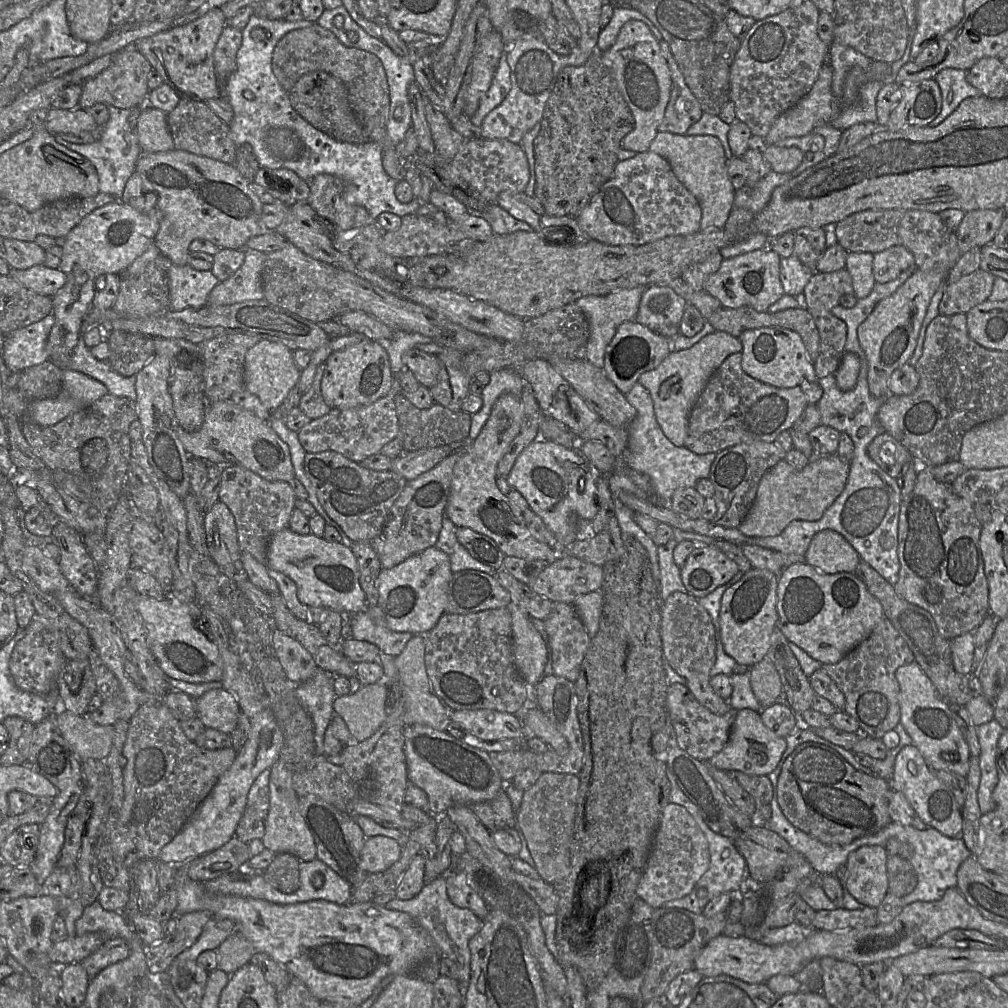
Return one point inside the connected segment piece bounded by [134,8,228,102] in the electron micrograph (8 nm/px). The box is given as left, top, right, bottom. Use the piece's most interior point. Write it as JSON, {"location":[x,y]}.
{"location":[183,56]}

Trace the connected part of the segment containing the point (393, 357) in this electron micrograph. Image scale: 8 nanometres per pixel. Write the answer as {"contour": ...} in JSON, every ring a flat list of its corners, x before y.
{"contour":[[395,330,391,339,376,340,387,352,392,372,402,372,405,368,403,355,418,344,436,344,430,337,419,333]]}

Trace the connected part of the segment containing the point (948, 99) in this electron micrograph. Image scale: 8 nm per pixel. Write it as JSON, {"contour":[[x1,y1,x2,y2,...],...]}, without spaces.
{"contour":[[945,68,936,75,935,80,941,89,942,109,929,126,943,122,964,99,982,95,980,90,967,81,966,75,966,70,956,68]]}

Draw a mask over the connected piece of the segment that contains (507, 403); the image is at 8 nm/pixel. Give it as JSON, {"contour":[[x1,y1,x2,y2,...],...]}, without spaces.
{"contour":[[510,393,501,395,477,438,468,442,465,449,457,450,463,454,454,467,446,516,457,527,471,528,490,537,506,556,553,562,561,549,552,548,532,536,524,523,523,512,510,502,496,483,498,464,519,434,522,417,521,397]]}

